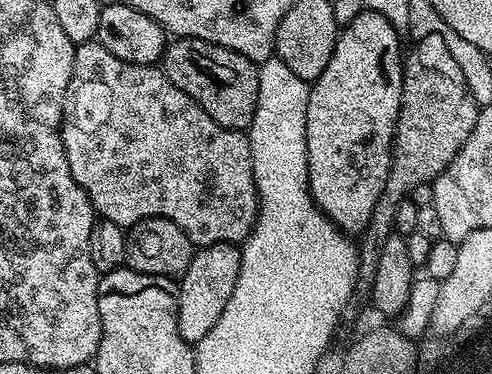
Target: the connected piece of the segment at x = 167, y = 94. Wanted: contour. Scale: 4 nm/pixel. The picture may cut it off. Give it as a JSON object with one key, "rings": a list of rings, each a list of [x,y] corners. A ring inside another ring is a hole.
{"rings":[[[95,40],[77,45],[74,72],[68,85],[68,95],[64,101],[64,121],[60,123],[60,135],[64,141],[64,151],[70,164],[70,172],[74,180],[78,180],[78,184],[86,192],[93,211],[100,218],[105,218],[125,228],[147,218],[174,220],[174,224],[178,224],[178,228],[186,232],[186,236],[196,248],[223,242],[243,243],[252,233],[252,229],[256,227],[256,217],[260,211],[260,197],[254,184],[252,143],[249,135],[243,130],[222,128],[214,120],[210,120],[208,113],[193,98],[186,96],[182,88],[174,88],[174,84],[170,84],[170,80],[164,75],[159,65],[143,66],[126,60],[118,60],[114,52],[110,52],[101,42]]]}

